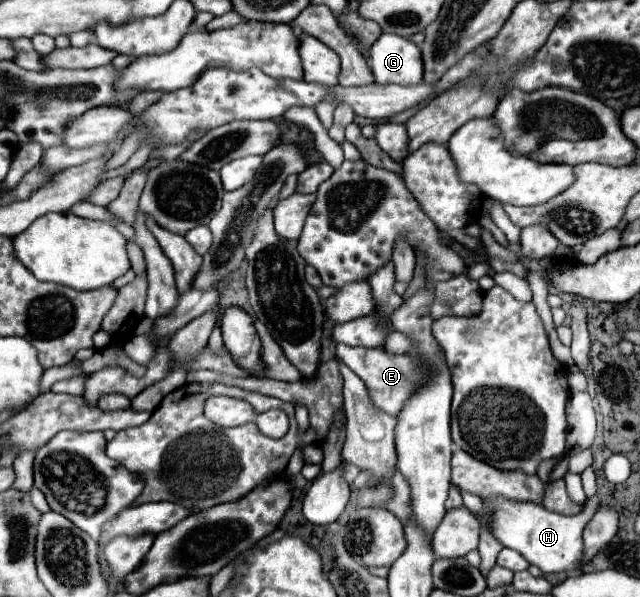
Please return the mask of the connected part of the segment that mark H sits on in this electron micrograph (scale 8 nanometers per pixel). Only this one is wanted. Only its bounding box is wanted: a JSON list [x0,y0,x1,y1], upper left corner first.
[481,494,599,572]

